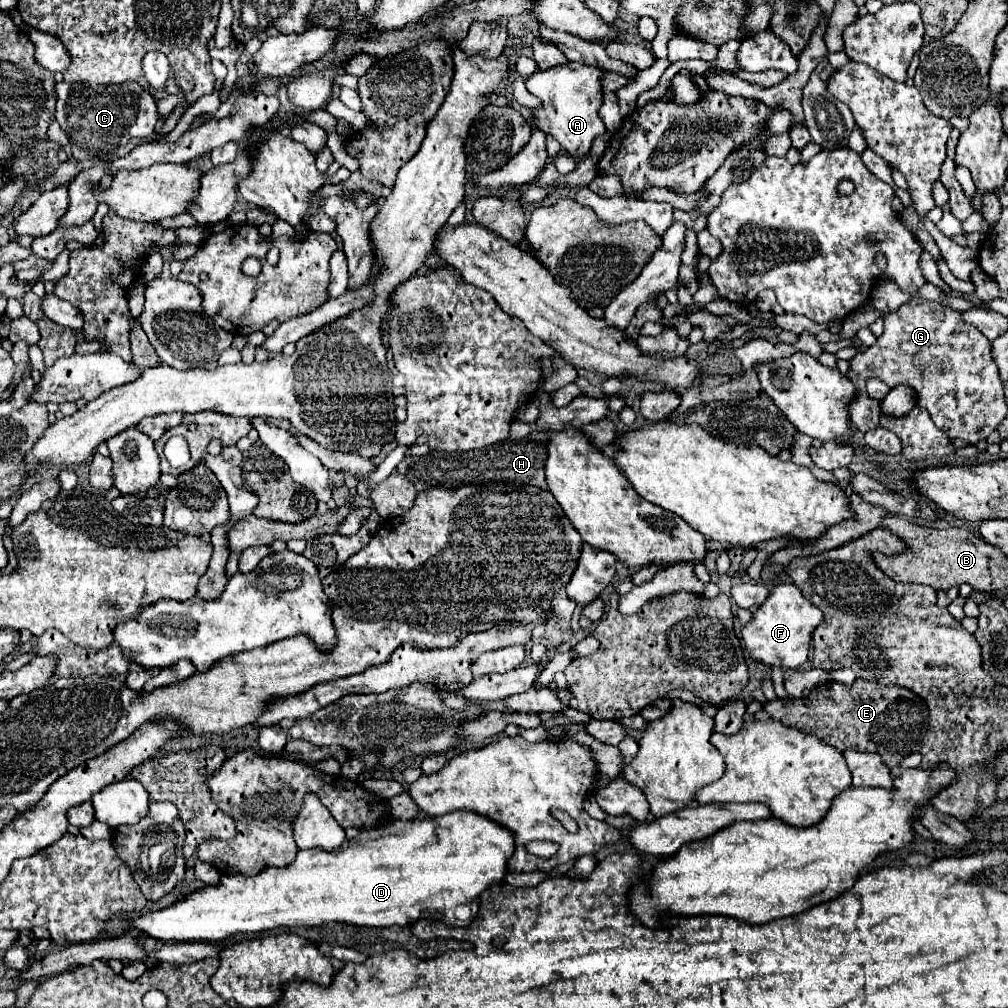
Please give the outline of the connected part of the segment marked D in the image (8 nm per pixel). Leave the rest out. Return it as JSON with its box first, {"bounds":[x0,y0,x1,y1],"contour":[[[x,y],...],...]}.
{"bounds":[132,811,514,943],"contour":[[[454,811],[454,813],[446,813],[442,817],[394,821],[394,823],[390,823],[386,827],[380,827],[380,829],[362,829],[356,839],[348,841],[346,845],[338,847],[336,851],[324,851],[324,849],[298,851],[296,861],[288,867],[270,867],[270,869],[264,869],[264,873],[258,873],[254,877],[222,875],[220,885],[200,889],[200,891],[188,895],[186,899],[182,899],[180,903],[176,903],[172,907],[134,917],[132,927],[136,927],[144,935],[150,935],[150,937],[154,937],[156,941],[162,941],[162,943],[168,943],[168,941],[178,941],[178,943],[182,943],[182,941],[212,941],[212,943],[220,943],[226,937],[232,937],[236,933],[258,933],[258,931],[266,931],[266,929],[274,929],[274,927],[318,927],[318,925],[330,923],[330,921],[344,921],[344,923],[364,925],[364,927],[392,927],[392,925],[412,925],[420,917],[432,917],[432,919],[444,921],[446,925],[452,925],[452,927],[466,927],[478,915],[478,907],[480,907],[478,899],[480,899],[482,891],[486,891],[492,883],[498,883],[498,881],[504,879],[506,861],[510,859],[512,853],[514,853],[514,833],[510,833],[510,829],[498,825],[490,817],[484,817],[476,811]]]}

